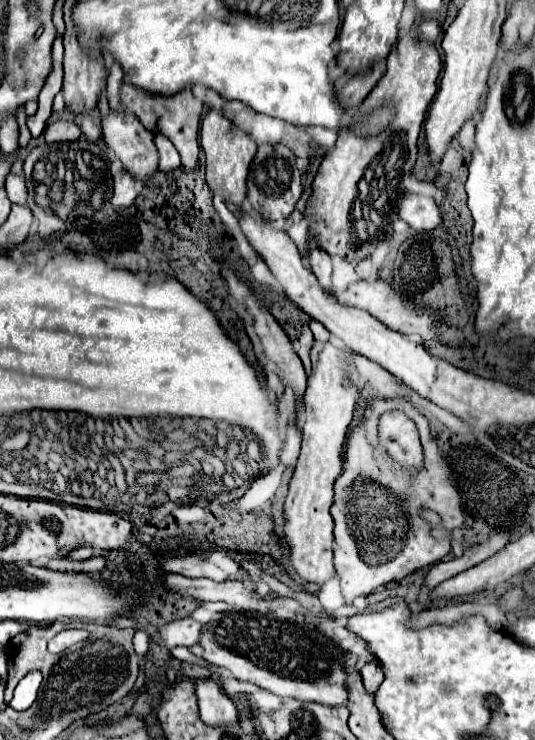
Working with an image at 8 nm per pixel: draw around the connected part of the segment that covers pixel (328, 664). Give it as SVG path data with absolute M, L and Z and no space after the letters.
M228 611L220 613L220 621L204 625L198 645L204 647L202 659L208 663L224 667L236 679L256 683L274 695L318 701L330 707L346 705L342 649L310 625L282 619L276 613Z

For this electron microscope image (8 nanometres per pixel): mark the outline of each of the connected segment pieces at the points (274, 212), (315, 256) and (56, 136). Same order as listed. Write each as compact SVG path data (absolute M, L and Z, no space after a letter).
M284 145L258 147L258 153L256 153L256 157L250 165L250 173L248 173L248 201L250 201L250 205L258 213L262 213L268 221L286 219L294 211L300 195L302 195L300 171L292 159L292 151Z
M312 245L308 261L310 261L310 269L314 271L314 275L320 281L320 287L326 293L334 295L334 285L332 285L332 279L330 279L330 275L332 275L332 259L330 259L330 255L326 251L318 249L316 245Z
M56 121L50 123L44 131L46 143L66 143L66 141L76 141L80 137L80 129L72 121Z

